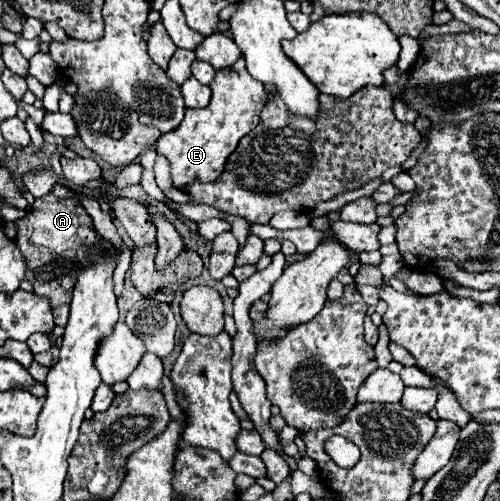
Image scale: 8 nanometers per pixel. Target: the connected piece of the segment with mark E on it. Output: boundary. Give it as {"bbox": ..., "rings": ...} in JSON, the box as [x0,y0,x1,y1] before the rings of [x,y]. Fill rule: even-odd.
{"bbox":[156,59,266,191],"rings":[[[238,59],[230,69],[216,73],[210,83],[212,99],[204,109],[186,109],[186,115],[178,129],[164,133],[156,143],[156,153],[166,157],[170,163],[172,185],[180,191],[188,191],[194,181],[216,181],[224,171],[226,159],[236,149],[238,141],[250,133],[250,129],[260,119],[260,109],[264,107],[266,89],[260,81],[252,79],[246,71],[244,59]]]}

